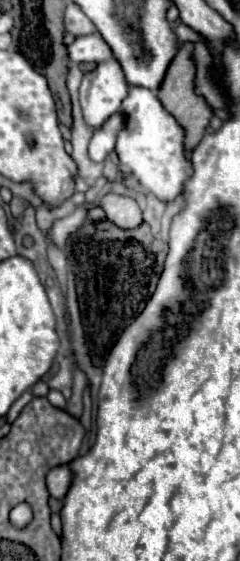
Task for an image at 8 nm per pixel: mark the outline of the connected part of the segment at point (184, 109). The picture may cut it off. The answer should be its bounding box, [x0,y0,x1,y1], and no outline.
[158,42,212,154]

